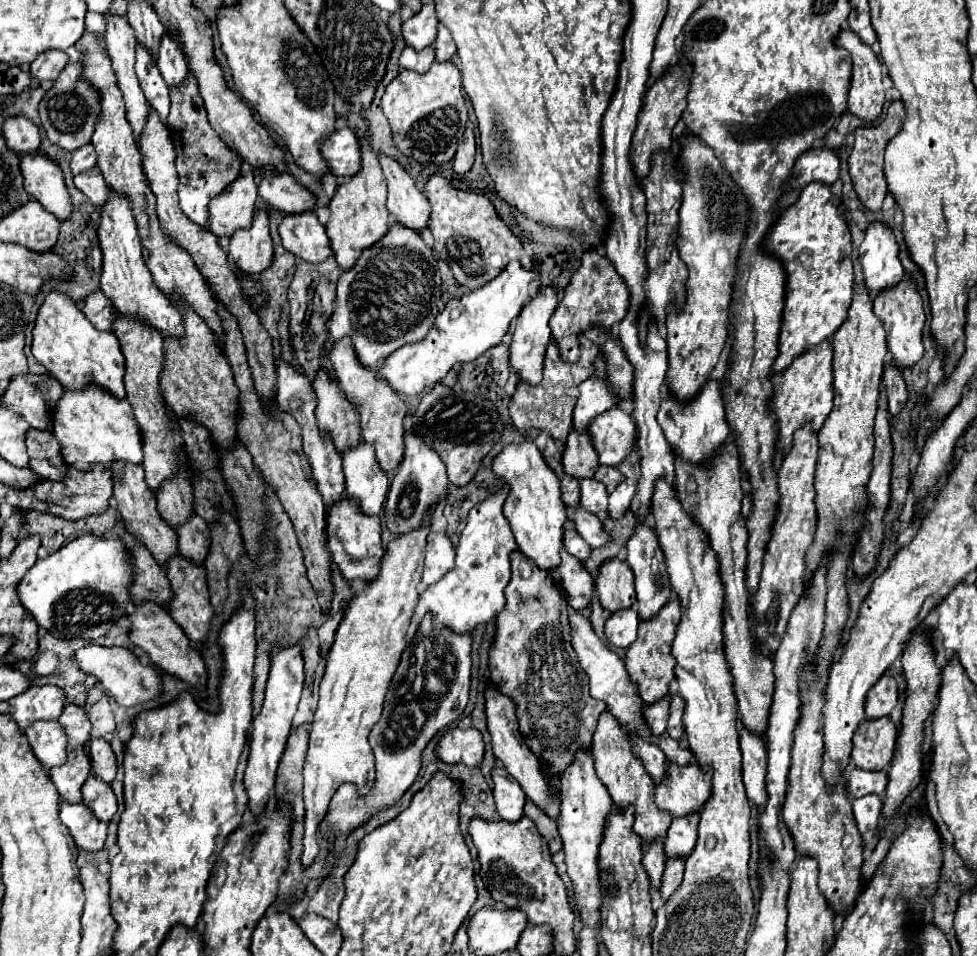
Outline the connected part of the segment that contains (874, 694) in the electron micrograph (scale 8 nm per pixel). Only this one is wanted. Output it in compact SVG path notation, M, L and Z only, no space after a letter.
M883 673L881 679L869 689L867 699L865 699L865 717L867 719L879 719L885 717L893 711L893 707L897 705L897 681Z

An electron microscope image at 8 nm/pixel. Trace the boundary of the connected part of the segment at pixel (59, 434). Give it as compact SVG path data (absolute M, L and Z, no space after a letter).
M83 387L81 391L65 391L55 403L51 413L51 433L61 445L61 455L67 465L87 471L91 463L109 465L123 459L129 463L141 463L141 433L133 419L133 409L127 399L113 399L99 387Z

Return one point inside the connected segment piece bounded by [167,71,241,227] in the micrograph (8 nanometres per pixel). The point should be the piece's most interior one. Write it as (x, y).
(206, 165)

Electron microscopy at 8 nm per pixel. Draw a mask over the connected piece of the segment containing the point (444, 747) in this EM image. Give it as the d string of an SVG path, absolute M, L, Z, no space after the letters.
M451 727L435 745L435 755L443 763L463 763L467 767L477 767L483 759L483 737L477 729Z

